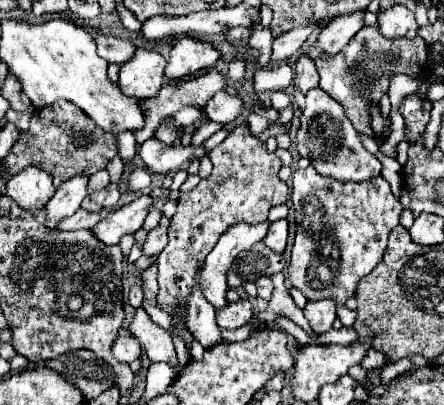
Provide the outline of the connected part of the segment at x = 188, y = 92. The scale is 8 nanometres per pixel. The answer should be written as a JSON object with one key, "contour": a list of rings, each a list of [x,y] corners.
{"contour":[[[209,71],[205,75],[187,79],[187,81],[165,83],[155,97],[147,101],[139,101],[139,107],[145,115],[145,125],[133,131],[137,143],[141,145],[143,141],[147,141],[161,119],[173,115],[181,107],[199,107],[203,111],[207,101],[215,93],[225,91],[225,89],[227,89],[227,79],[219,71]]]}

